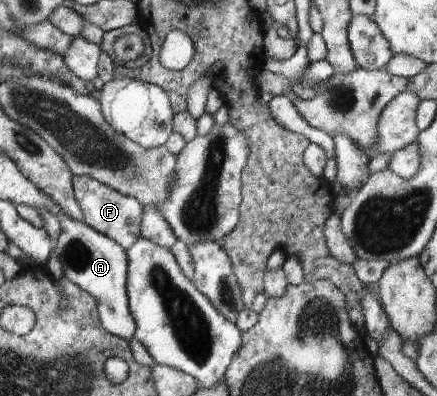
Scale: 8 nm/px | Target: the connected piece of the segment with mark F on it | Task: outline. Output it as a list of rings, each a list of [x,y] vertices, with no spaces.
[[[90,176],[72,178],[74,197],[83,211],[86,223],[98,233],[109,237],[127,250],[141,238],[141,221],[145,206],[133,197],[123,196],[120,192],[101,184]]]

